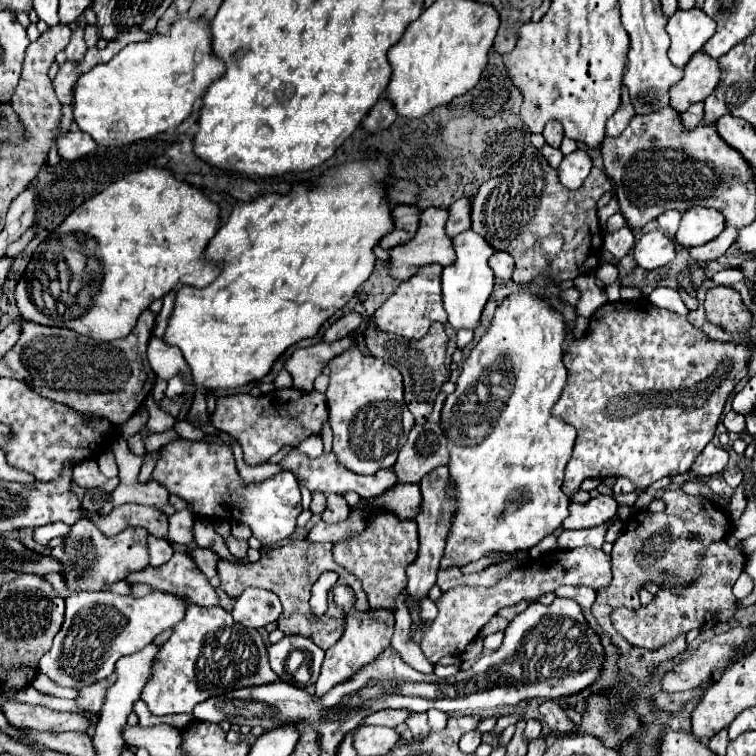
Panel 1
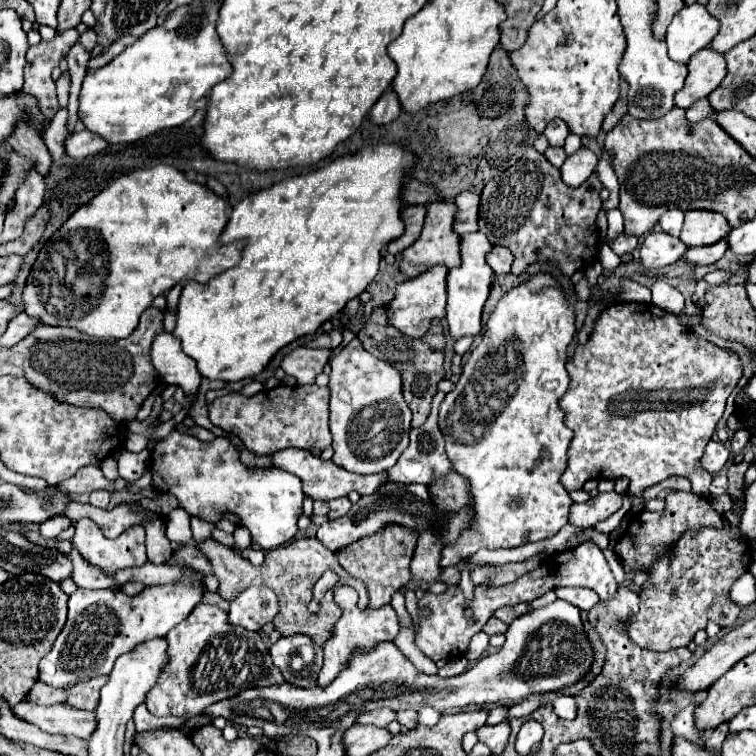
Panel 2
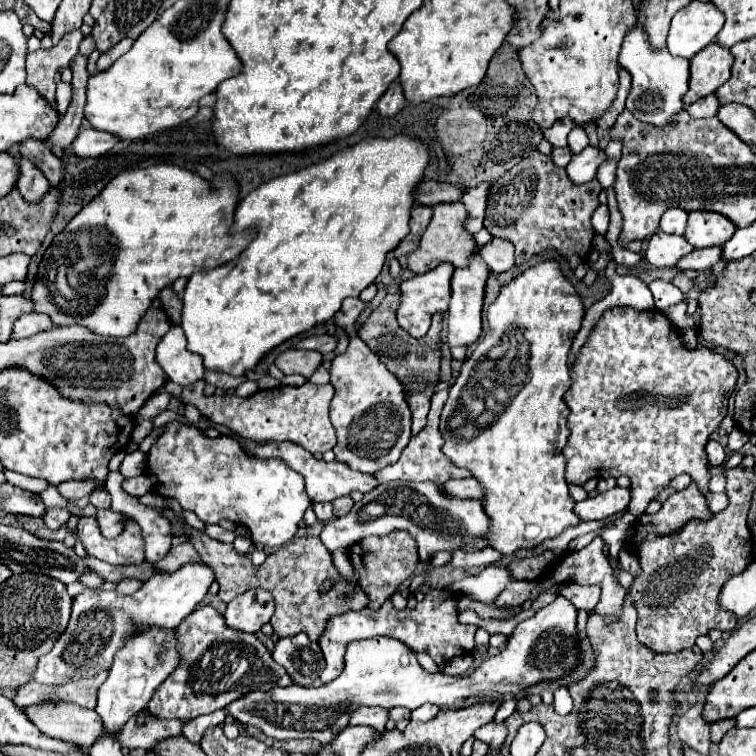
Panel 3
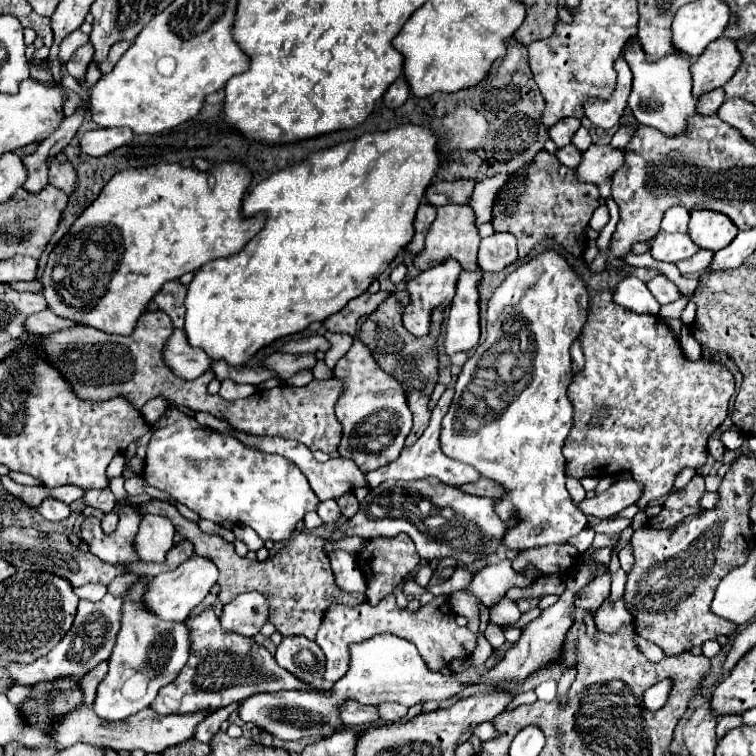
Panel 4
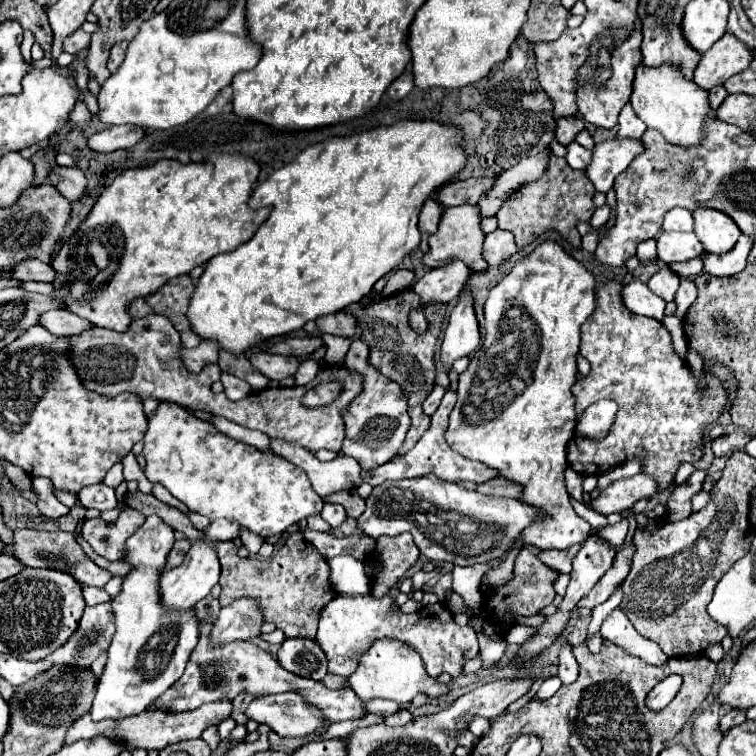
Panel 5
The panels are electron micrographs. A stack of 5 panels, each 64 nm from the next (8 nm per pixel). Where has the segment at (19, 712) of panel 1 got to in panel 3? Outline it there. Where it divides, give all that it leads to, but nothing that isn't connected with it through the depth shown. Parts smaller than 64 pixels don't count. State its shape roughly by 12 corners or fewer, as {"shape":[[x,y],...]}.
{"shape":[[56,702],[24,708],[46,736],[82,748],[104,732],[94,710]]}

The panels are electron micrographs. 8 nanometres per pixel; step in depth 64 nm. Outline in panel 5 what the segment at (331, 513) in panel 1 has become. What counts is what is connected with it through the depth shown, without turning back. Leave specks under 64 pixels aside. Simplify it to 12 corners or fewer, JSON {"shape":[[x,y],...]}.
{"shape":[[356,490],[336,492],[328,500],[342,504],[350,518],[364,512]]}

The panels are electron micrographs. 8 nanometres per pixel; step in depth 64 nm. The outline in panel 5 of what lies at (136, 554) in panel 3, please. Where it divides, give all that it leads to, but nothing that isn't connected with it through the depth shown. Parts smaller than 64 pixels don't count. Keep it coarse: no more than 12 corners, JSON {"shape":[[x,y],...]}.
{"shape":[[122,508],[110,526],[102,518],[82,524],[92,550],[114,562],[126,540],[144,524],[134,508]]}

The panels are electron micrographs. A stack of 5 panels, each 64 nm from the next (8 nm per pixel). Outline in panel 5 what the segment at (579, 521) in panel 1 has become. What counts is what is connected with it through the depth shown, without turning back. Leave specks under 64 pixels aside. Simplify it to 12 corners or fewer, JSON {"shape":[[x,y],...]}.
{"shape":[[644,474],[622,478],[588,500],[588,508],[608,516],[656,494]]}

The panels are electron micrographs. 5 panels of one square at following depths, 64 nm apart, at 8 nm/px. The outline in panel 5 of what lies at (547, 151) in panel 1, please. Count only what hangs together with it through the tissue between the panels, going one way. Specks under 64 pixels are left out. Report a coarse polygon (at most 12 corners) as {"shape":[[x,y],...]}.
{"shape":[[576,142],[566,146],[566,162],[574,170],[584,170],[590,150]]}

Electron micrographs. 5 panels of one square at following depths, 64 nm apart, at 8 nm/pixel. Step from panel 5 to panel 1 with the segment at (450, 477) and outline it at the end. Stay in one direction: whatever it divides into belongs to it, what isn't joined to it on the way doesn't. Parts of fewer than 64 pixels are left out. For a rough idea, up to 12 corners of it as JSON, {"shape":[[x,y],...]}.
{"shape":[[440,392],[430,418],[414,426],[394,464],[400,482],[416,484],[448,464]]}

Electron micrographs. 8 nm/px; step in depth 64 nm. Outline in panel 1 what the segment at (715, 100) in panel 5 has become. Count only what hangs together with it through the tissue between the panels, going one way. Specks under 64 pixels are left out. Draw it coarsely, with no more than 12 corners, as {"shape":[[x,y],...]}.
{"shape":[[692,104],[680,114],[686,130],[696,128],[704,118],[704,104]]}

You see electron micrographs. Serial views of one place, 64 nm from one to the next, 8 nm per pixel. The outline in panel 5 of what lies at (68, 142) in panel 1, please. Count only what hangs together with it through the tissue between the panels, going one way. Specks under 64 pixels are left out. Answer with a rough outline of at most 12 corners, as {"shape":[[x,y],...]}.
{"shape":[[110,126],[88,138],[94,152],[130,148],[144,138],[140,128]]}

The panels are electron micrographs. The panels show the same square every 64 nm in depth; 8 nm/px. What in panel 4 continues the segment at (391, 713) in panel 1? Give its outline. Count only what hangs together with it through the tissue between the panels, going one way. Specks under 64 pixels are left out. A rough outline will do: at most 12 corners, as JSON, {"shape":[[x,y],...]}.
{"shape":[[344,704],[340,718],[346,726],[378,724],[376,706]]}

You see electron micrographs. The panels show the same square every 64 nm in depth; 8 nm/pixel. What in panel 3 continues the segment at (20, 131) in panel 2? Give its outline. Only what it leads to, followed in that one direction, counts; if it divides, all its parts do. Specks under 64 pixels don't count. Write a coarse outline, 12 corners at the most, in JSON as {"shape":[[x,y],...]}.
{"shape":[[42,140],[18,144],[22,158],[28,158],[52,186],[62,176],[60,160]]}

